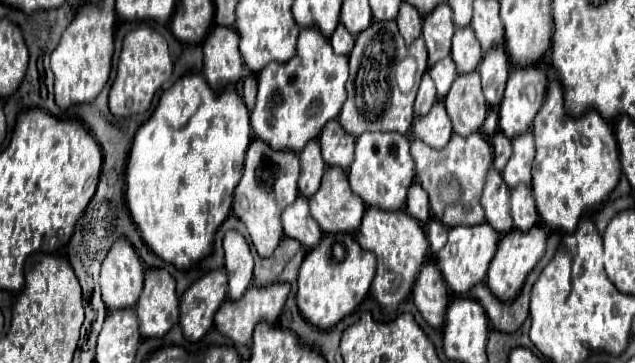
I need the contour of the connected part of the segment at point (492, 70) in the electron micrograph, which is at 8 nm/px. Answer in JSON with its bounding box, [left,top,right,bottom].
[478,47,510,107]

